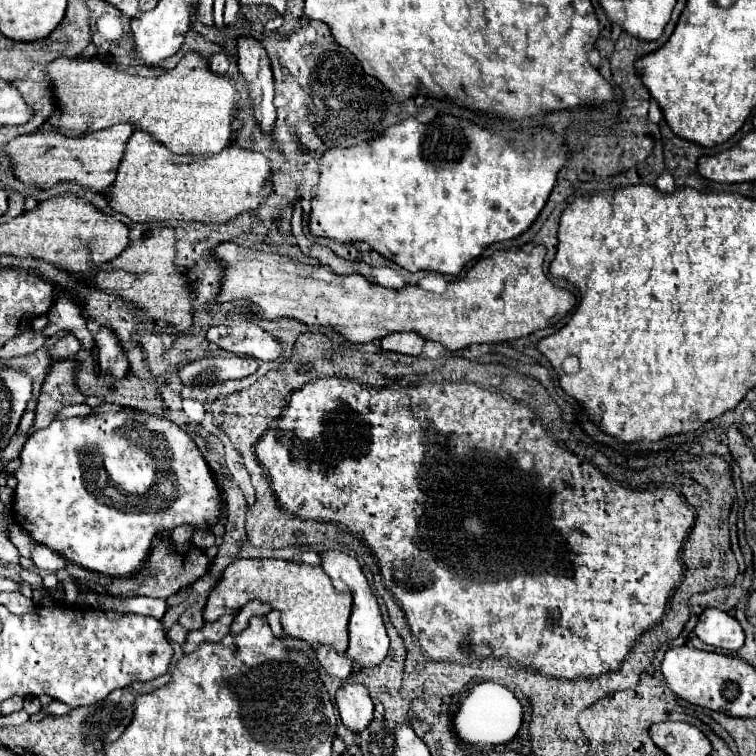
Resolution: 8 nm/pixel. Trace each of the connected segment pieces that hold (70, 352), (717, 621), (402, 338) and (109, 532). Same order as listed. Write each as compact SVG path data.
M68 331L54 347L52 347L52 361L62 359L62 357L74 357L78 351L82 349L82 343L78 341L78 337Z
M716 607L704 609L694 631L698 639L718 649L738 651L744 645L744 631L740 623L734 617L730 617L726 611L720 611Z
M390 333L380 339L380 347L384 351L398 351L404 355L420 355L426 339L416 333Z
M134 409L128 411L118 411L118 413L98 413L98 415L86 415L86 417L72 417L72 419L64 419L58 421L54 419L48 427L34 431L22 453L20 453L20 461L22 465L18 467L18 471L14 473L14 477L18 479L18 485L14 489L14 519L16 523L28 531L40 545L56 551L58 555L62 555L64 559L76 563L78 567L90 569L90 571L98 571L110 577L124 577L130 575L134 571L140 571L142 563L146 561L148 553L150 553L150 543L152 537L162 531L162 529L174 529L178 525L190 523L196 529L210 529L218 517L220 517L220 491L214 483L212 471L208 467L208 463L204 461L202 453L198 451L196 443L188 437L186 431L182 431L178 425L174 425L172 421L168 421L166 417L158 417L158 415L148 415L148 413L140 413Z

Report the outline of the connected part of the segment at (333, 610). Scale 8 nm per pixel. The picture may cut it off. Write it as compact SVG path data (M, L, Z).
M238 559L226 567L218 585L210 591L204 607L204 621L238 611L248 601L260 599L282 613L280 621L288 635L316 645L332 645L344 653L348 649L348 619L352 611L352 595L336 591L320 565L282 561L282 559Z

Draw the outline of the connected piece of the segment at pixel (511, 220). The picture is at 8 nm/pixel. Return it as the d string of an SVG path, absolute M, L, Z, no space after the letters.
M438 115L430 123L420 123L416 117L408 117L384 131L384 135L368 141L368 143L358 143L346 149L328 149L324 157L320 159L320 193L312 199L312 213L310 213L310 233L334 239L336 243L368 243L374 251L378 251L382 257L394 261L396 265L408 269L408 271L434 271L440 275L458 275L470 261L478 259L480 253L496 243L496 241L506 241L522 235L540 215L542 207L548 201L550 191L556 185L556 175L564 167L564 163L570 157L568 145L558 137L554 131L546 127L532 127L526 131L520 131L514 141L504 139L498 133L492 133L480 125L476 125L470 119L462 119L456 115Z

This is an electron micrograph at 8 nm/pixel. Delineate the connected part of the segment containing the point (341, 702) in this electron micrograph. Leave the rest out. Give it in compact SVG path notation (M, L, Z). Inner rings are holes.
M360 683L342 685L336 693L336 705L342 723L354 733L360 733L372 721L374 703L366 685Z

